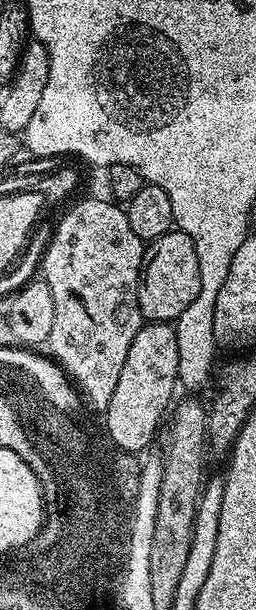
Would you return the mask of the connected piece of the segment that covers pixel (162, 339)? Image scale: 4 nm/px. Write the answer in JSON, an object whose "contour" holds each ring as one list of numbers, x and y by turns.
{"contour":[[147,322,137,336,133,336,133,344,129,344,129,356,125,356,125,365,121,367,113,400,109,400,105,411,107,434,113,445,120,446,115,448,139,454,154,440,159,425,161,430,176,397,178,363,177,336,172,323]]}

